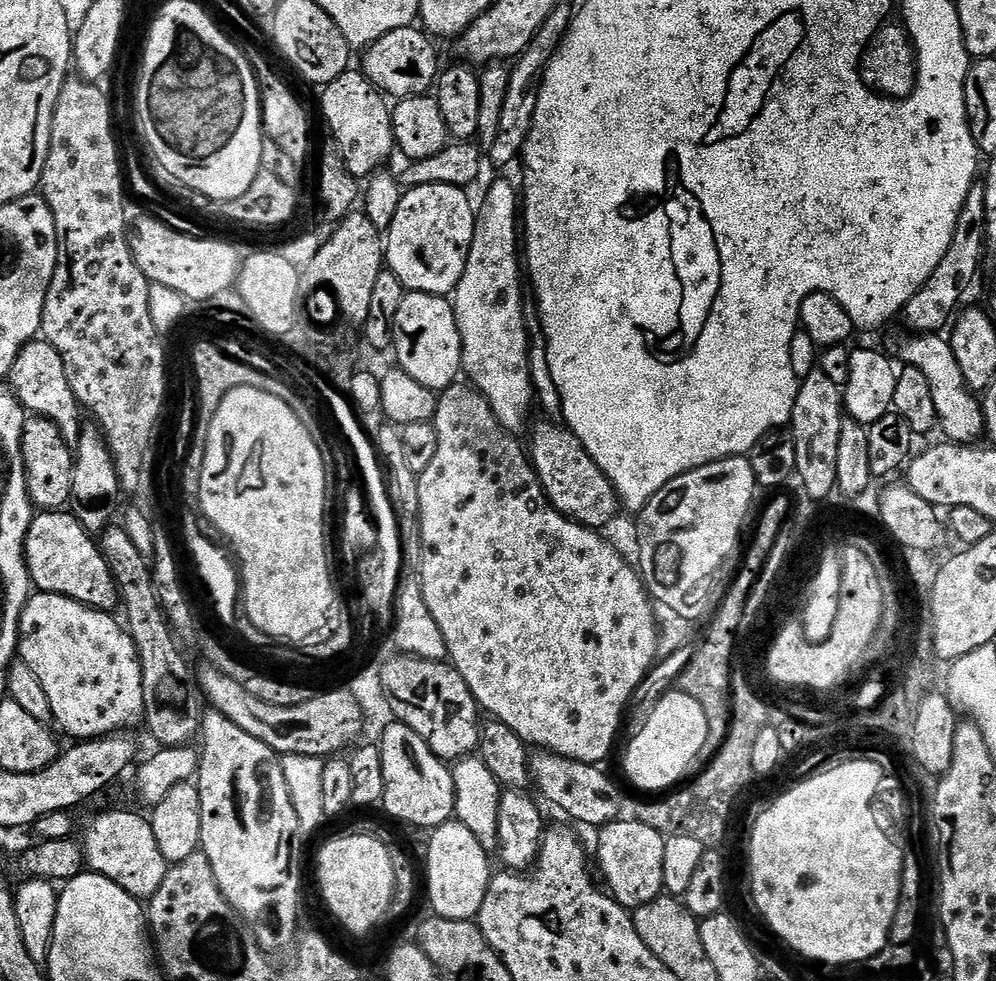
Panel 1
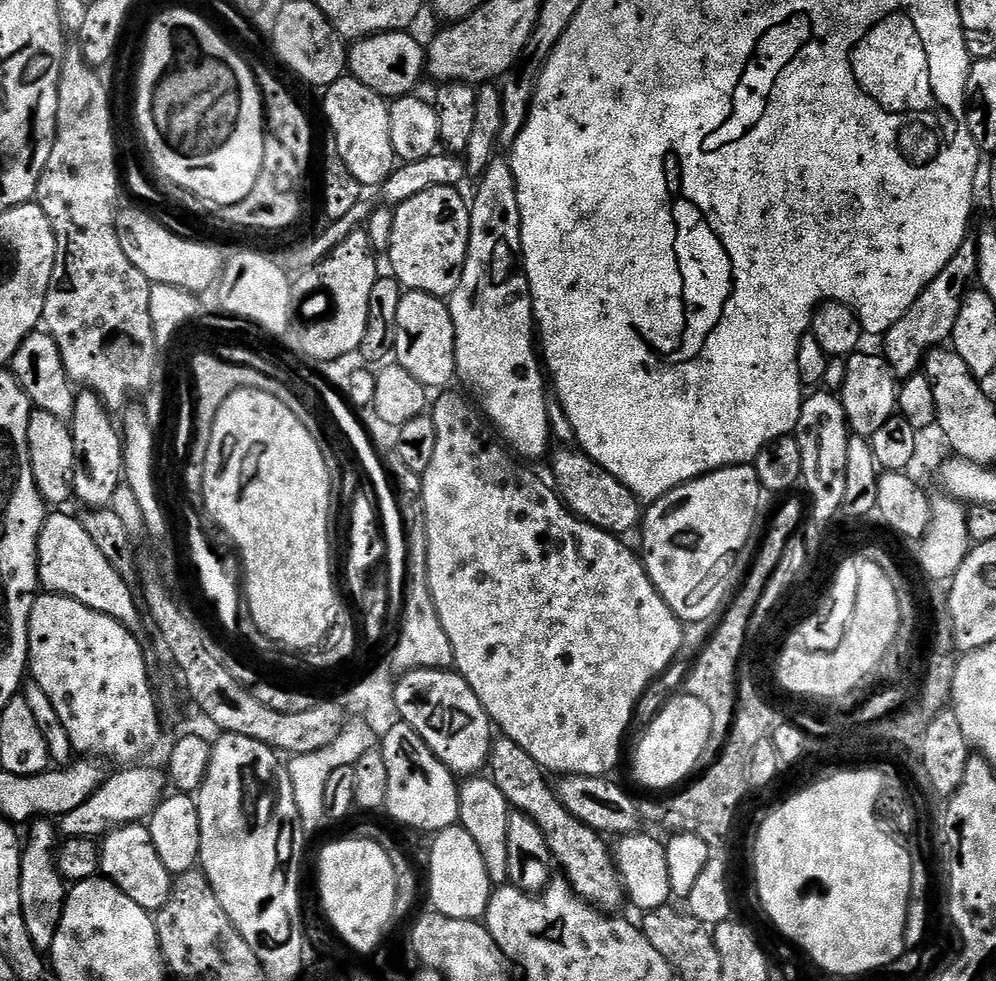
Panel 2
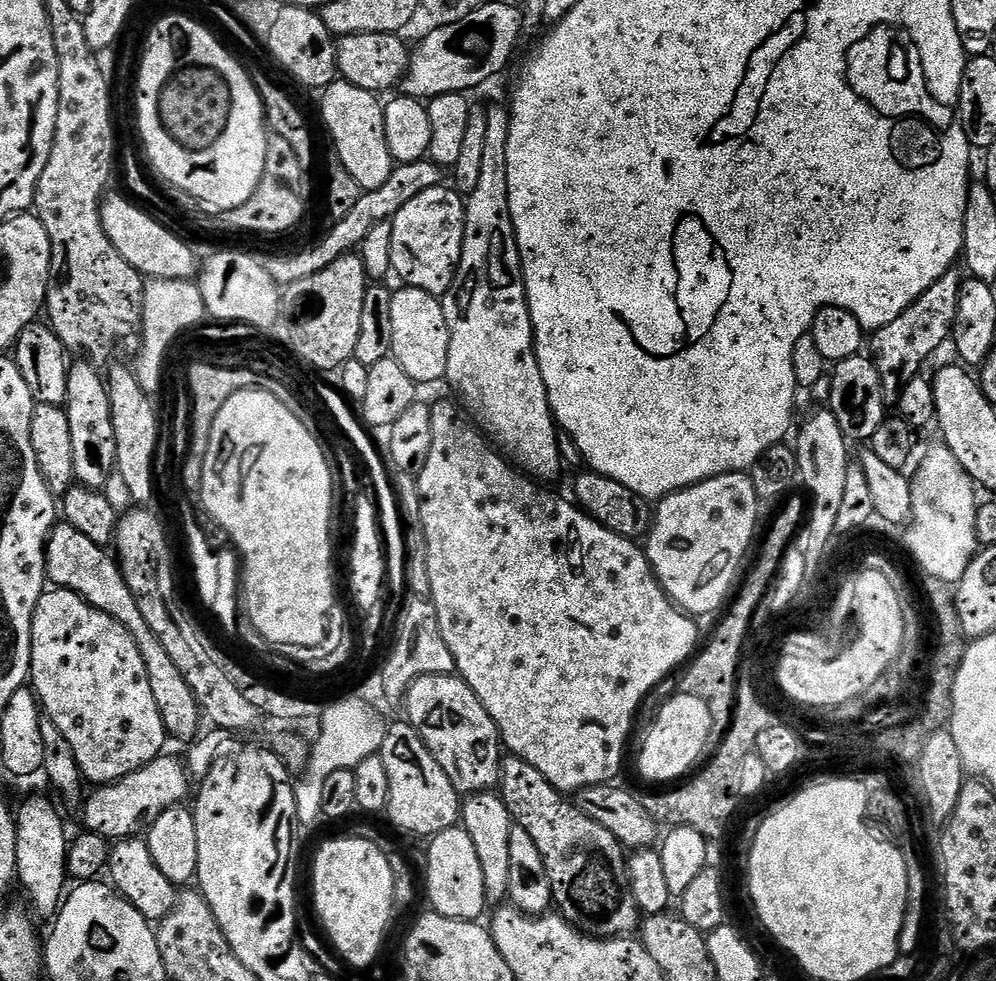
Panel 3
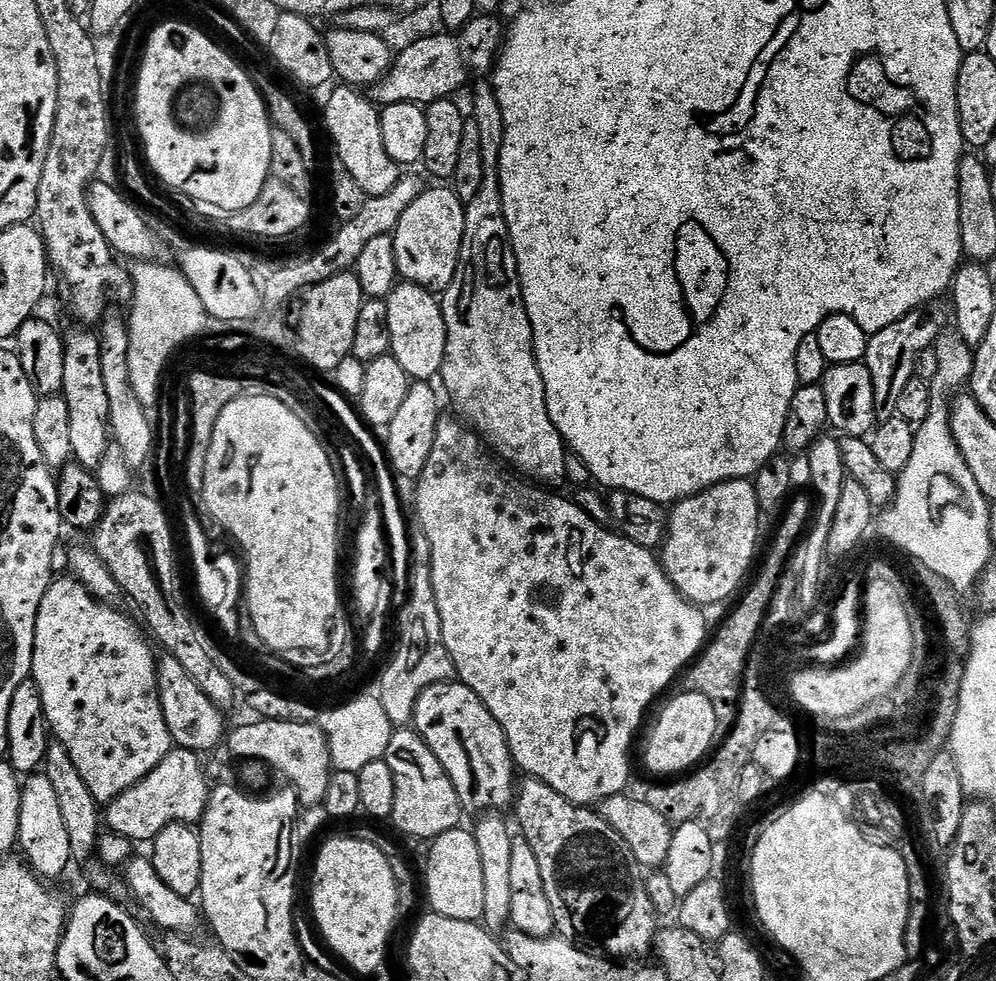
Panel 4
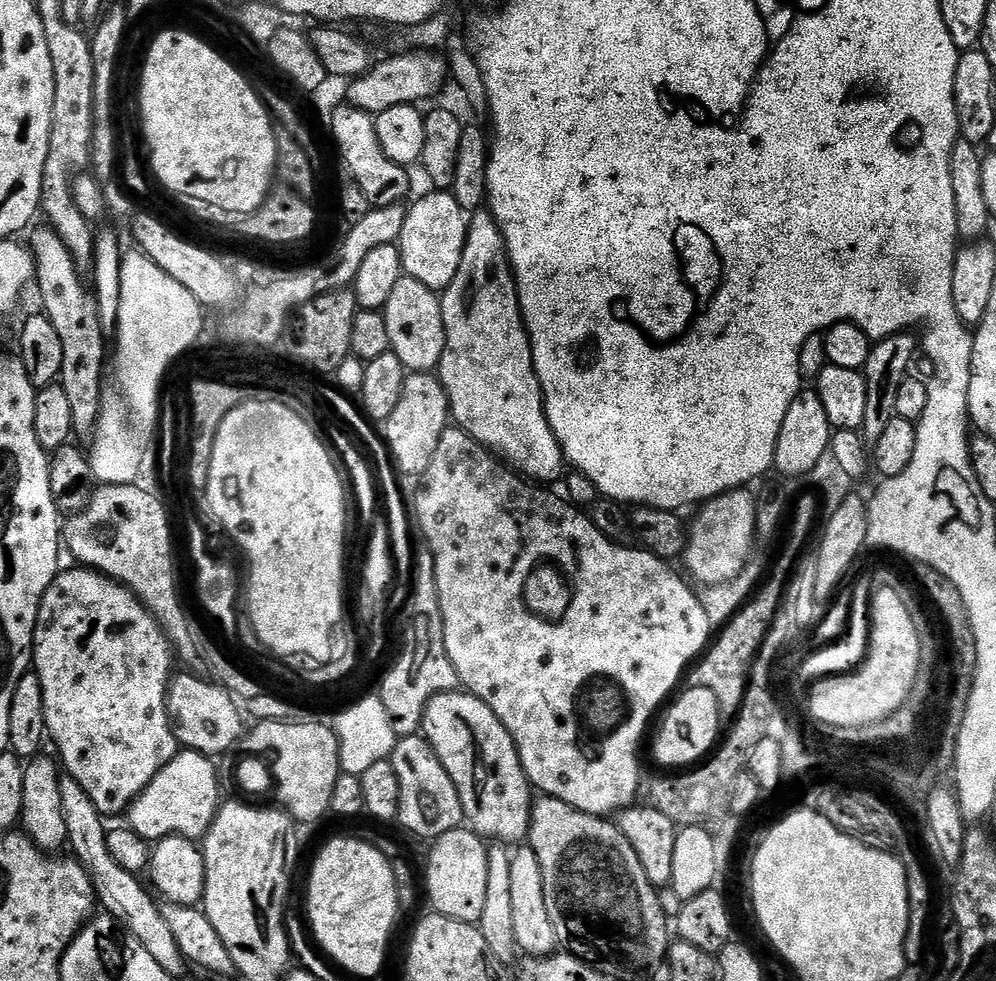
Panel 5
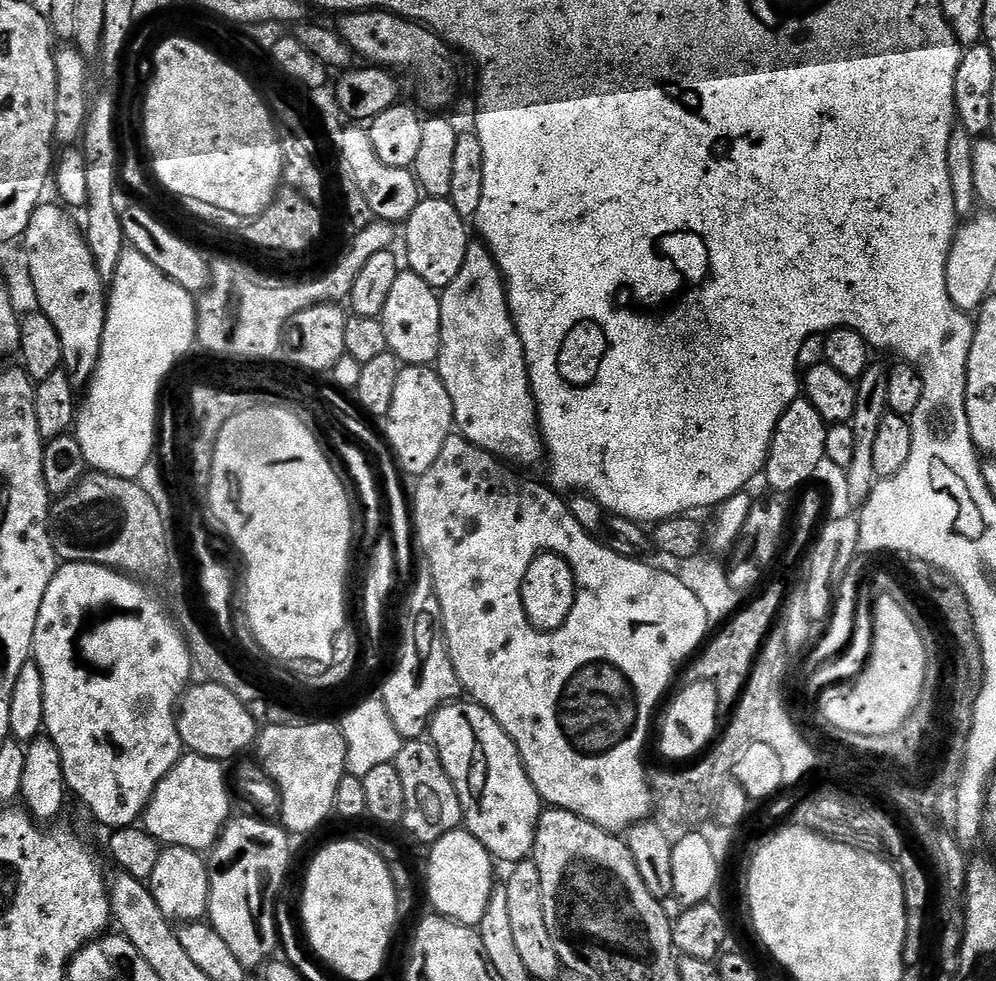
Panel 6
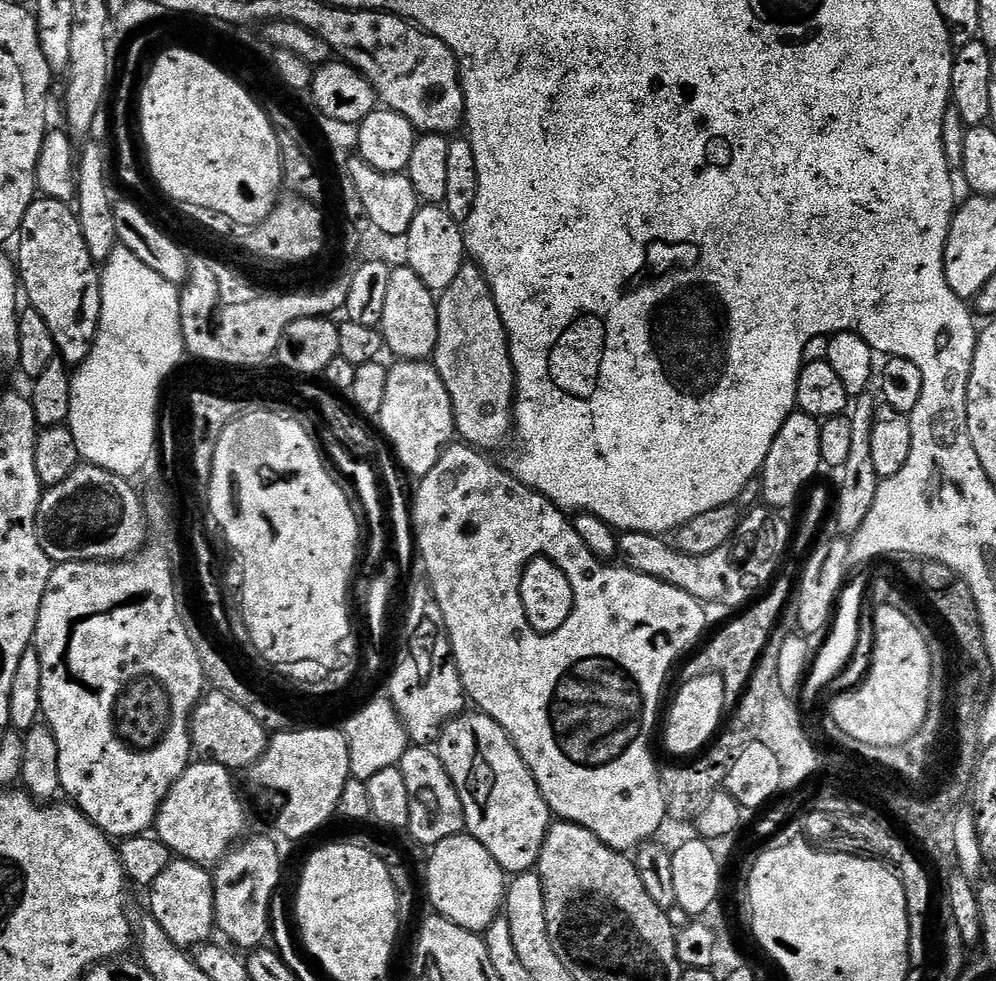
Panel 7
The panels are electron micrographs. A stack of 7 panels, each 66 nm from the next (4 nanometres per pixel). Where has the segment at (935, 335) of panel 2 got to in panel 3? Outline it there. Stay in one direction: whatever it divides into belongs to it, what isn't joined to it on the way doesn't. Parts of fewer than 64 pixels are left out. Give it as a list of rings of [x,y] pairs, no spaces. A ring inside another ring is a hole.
[[[953,266],[945,276],[938,278],[938,282],[934,282],[934,286],[930,286],[930,290],[926,290],[926,294],[922,294],[911,306],[902,310],[902,314],[898,314],[894,322],[871,333],[870,359],[882,378],[885,401],[899,401],[906,382],[921,375],[923,368],[920,367],[935,354],[936,348],[949,343],[954,314],[958,314],[958,294],[965,279],[965,273],[959,267]]]

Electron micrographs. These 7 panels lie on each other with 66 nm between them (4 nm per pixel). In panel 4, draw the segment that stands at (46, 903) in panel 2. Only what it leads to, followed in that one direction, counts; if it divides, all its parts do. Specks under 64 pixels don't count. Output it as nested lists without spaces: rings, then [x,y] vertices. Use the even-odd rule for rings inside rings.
[[[32,774],[22,784],[22,805],[19,811],[19,838],[17,845],[23,850],[25,861],[32,871],[44,880],[60,877],[73,861],[70,854],[70,836],[63,825],[62,810],[50,778]]]

